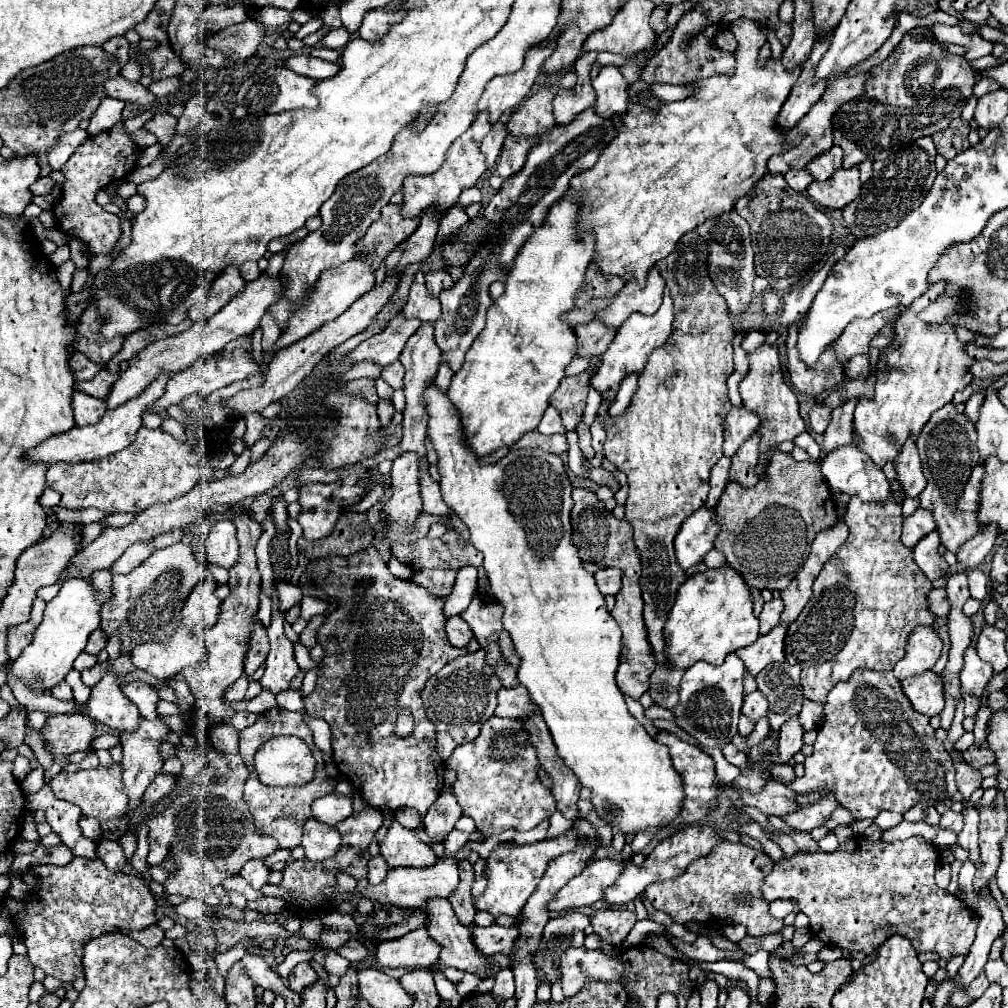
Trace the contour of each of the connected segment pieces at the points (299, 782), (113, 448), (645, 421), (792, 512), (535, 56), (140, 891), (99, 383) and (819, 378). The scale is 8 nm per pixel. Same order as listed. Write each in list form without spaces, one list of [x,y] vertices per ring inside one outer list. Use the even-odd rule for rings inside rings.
[[[273,736],[257,750],[255,766],[263,784],[303,786],[313,778],[315,758],[297,736]]]
[[[161,372],[161,374],[143,390],[143,394],[139,394],[139,396],[133,398],[133,400],[129,400],[127,404],[121,404],[121,406],[115,408],[115,410],[107,410],[105,416],[103,416],[97,424],[93,424],[93,426],[83,426],[83,428],[75,426],[71,432],[63,432],[63,434],[59,434],[59,436],[51,436],[51,438],[47,438],[43,444],[35,446],[35,448],[27,454],[27,458],[39,460],[39,462],[45,462],[45,464],[53,464],[53,462],[59,462],[59,460],[63,460],[63,462],[87,462],[87,460],[97,460],[97,458],[103,458],[103,456],[107,456],[107,454],[111,454],[111,452],[119,452],[119,450],[127,448],[127,446],[135,440],[135,434],[137,434],[137,430],[141,428],[141,424],[143,424],[143,422],[141,422],[141,416],[143,416],[145,412],[149,412],[151,404],[155,404],[155,402],[163,396],[165,384],[167,384],[167,380],[169,380],[171,376],[173,376],[171,372]]]
[[[689,230],[681,242],[675,246],[675,250],[665,258],[656,264],[659,267],[659,272],[661,276],[665,278],[665,284],[671,292],[671,298],[675,302],[675,320],[673,320],[673,332],[669,336],[669,340],[665,342],[665,348],[657,348],[649,360],[647,360],[647,366],[645,370],[641,372],[639,376],[639,388],[637,392],[633,394],[633,400],[629,404],[629,408],[617,416],[615,420],[609,418],[609,414],[603,416],[603,428],[607,432],[607,440],[605,440],[605,458],[609,462],[613,462],[617,466],[617,470],[621,470],[623,474],[627,474],[627,480],[629,480],[629,498],[625,502],[625,520],[631,522],[631,526],[635,528],[635,546],[639,550],[639,556],[641,556],[641,566],[643,566],[643,576],[639,580],[639,586],[643,590],[643,602],[645,602],[645,608],[643,608],[643,618],[645,618],[645,628],[647,628],[647,640],[651,644],[651,650],[653,650],[653,656],[655,656],[655,670],[651,672],[649,676],[649,690],[647,694],[651,696],[651,700],[657,704],[657,706],[663,706],[667,710],[673,710],[675,704],[679,702],[679,684],[681,684],[681,678],[685,674],[685,670],[681,668],[673,668],[667,658],[665,658],[665,636],[663,636],[663,626],[667,622],[667,614],[673,606],[673,600],[675,600],[675,594],[677,594],[677,588],[683,584],[683,580],[687,580],[685,572],[679,568],[677,564],[677,556],[675,556],[675,536],[679,534],[681,530],[681,524],[685,518],[689,518],[695,510],[699,510],[705,500],[707,500],[707,494],[709,494],[709,470],[713,468],[713,464],[723,456],[723,420],[725,420],[725,414],[729,412],[731,408],[731,402],[727,398],[727,378],[733,374],[733,346],[731,346],[731,340],[735,336],[735,328],[733,328],[733,322],[729,320],[727,316],[727,304],[723,300],[723,296],[719,296],[719,292],[715,292],[715,286],[711,282],[711,278],[707,276],[707,244],[703,238],[699,238],[697,230]]]
[[[775,450],[767,474],[753,488],[743,488],[733,480],[727,484],[715,508],[719,524],[723,524],[723,532],[719,534],[719,540],[715,540],[715,548],[725,554],[727,564],[741,572],[741,576],[745,576],[747,584],[751,584],[753,588],[783,590],[799,574],[799,568],[803,568],[815,532],[829,528],[829,524],[837,522],[839,516],[835,512],[835,500],[829,498],[831,490],[827,488],[819,466],[801,466],[789,454]]]
[[[547,42],[545,46],[537,44],[537,46],[529,48],[525,54],[525,60],[523,60],[523,68],[519,72],[495,76],[491,80],[491,84],[487,84],[487,88],[479,100],[477,112],[489,110],[491,122],[497,122],[507,108],[519,106],[523,102],[523,98],[529,94],[535,78],[539,76],[545,58],[551,56],[553,44],[555,42]]]
[[[73,858],[67,866],[33,866],[29,872],[9,874],[11,886],[3,898],[3,908],[13,916],[23,934],[27,956],[33,966],[55,978],[75,980],[83,946],[113,928],[143,930],[155,924],[156,899],[149,882],[137,876],[111,872],[101,860]]]
[[[101,370],[97,374],[97,378],[93,380],[87,380],[87,382],[79,382],[75,386],[75,390],[79,392],[85,392],[89,396],[95,396],[95,398],[101,398],[101,396],[107,396],[107,392],[111,390],[111,384],[117,380],[117,374],[111,374],[107,370]]]
[[[803,322],[791,324],[789,334],[787,334],[789,380],[797,390],[811,394],[811,396],[819,396],[843,380],[843,368],[841,368],[841,362],[837,360],[833,346],[827,346],[825,352],[819,356],[819,360],[813,366],[803,364],[803,360],[799,358],[799,352],[797,352],[797,336],[799,336],[801,326],[803,326]]]

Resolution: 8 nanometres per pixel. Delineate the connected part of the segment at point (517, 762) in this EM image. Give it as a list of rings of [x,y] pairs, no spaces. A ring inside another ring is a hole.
[[[491,716],[473,742],[465,742],[447,760],[449,768],[455,768],[457,780],[453,784],[455,796],[463,814],[473,818],[477,830],[487,838],[507,828],[531,830],[543,818],[555,812],[555,800],[551,792],[537,778],[537,754],[527,744],[527,734],[517,720]],[[511,738],[511,754],[493,754],[499,740]]]

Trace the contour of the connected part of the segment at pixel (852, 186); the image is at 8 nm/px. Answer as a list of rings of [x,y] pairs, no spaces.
[[[839,168],[833,172],[829,180],[811,182],[807,194],[813,202],[821,204],[823,208],[843,208],[847,202],[853,202],[861,192],[859,168]]]

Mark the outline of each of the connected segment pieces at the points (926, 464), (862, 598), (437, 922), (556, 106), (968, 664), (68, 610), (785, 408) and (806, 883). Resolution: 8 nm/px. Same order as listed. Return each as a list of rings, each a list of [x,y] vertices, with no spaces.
[[[947,404],[923,426],[917,438],[917,448],[923,462],[923,474],[927,478],[927,486],[919,496],[921,506],[933,512],[937,530],[941,534],[941,544],[949,552],[957,554],[957,550],[979,532],[977,512],[965,512],[957,508],[957,500],[963,494],[973,464],[979,464],[977,432],[965,414],[959,414],[953,404]]]
[[[891,490],[887,500],[883,504],[877,504],[877,502],[865,502],[861,504],[859,498],[851,498],[849,500],[849,506],[847,506],[847,514],[845,514],[845,524],[849,526],[849,538],[847,538],[847,544],[843,544],[843,548],[839,548],[839,552],[835,552],[835,556],[831,556],[831,560],[827,560],[823,564],[823,570],[821,574],[815,578],[813,582],[813,596],[809,600],[809,604],[803,608],[803,612],[799,614],[799,618],[789,626],[787,630],[787,640],[785,640],[785,658],[789,662],[795,662],[795,664],[801,664],[801,686],[803,686],[803,696],[809,698],[809,700],[815,700],[815,702],[823,702],[827,692],[841,680],[847,680],[851,676],[851,672],[855,668],[871,668],[871,670],[893,670],[895,662],[901,660],[905,656],[905,644],[907,644],[907,636],[909,632],[917,626],[917,624],[933,624],[935,620],[935,614],[929,610],[929,604],[927,604],[927,592],[933,588],[931,580],[927,580],[927,576],[923,576],[923,572],[919,572],[919,566],[915,564],[913,560],[913,550],[903,546],[901,542],[901,522],[903,522],[903,516],[901,516],[901,504],[897,504],[897,498],[895,498],[895,492]]]
[[[427,898],[427,900],[425,900],[425,906],[423,906],[423,912],[427,914],[427,926],[425,926],[425,930],[427,930],[429,936],[441,946],[439,960],[441,960],[443,964],[455,966],[455,968],[459,968],[459,970],[463,970],[463,972],[479,974],[481,978],[493,976],[493,974],[497,972],[497,966],[493,966],[493,968],[489,966],[487,956],[479,956],[479,952],[475,952],[475,946],[471,944],[471,932],[469,932],[467,926],[463,926],[463,924],[457,920],[457,916],[455,916],[455,912],[453,912],[449,900],[445,900],[445,898]]]
[[[585,52],[575,62],[573,70],[577,74],[577,84],[573,88],[559,88],[553,98],[553,114],[557,126],[567,126],[579,112],[595,104],[595,90],[591,86],[591,66],[595,64],[595,52]]]
[[[969,646],[961,670],[961,694],[965,698],[965,716],[973,716],[979,710],[979,698],[991,678],[993,678],[991,664],[983,662],[977,650]]]
[[[69,578],[63,582],[59,594],[47,602],[43,622],[37,626],[31,644],[21,652],[21,656],[13,662],[13,674],[23,678],[27,686],[31,686],[35,680],[43,680],[45,688],[57,686],[65,674],[73,668],[75,658],[83,652],[87,638],[93,630],[99,628],[101,616],[101,602],[97,600],[97,588],[91,580],[79,580]]]
[[[763,342],[755,352],[747,354],[747,360],[749,360],[749,372],[741,380],[739,392],[741,392],[741,398],[743,398],[743,406],[747,410],[753,410],[761,418],[763,444],[761,444],[761,458],[759,460],[761,460],[761,464],[765,464],[763,452],[769,450],[769,448],[775,450],[775,446],[779,442],[793,440],[795,436],[805,432],[805,422],[803,422],[803,418],[799,414],[799,402],[797,402],[791,386],[785,384],[777,348],[767,344],[767,342]]]
[[[853,836],[843,842],[835,852],[797,852],[775,864],[773,872],[763,880],[763,898],[773,902],[777,898],[795,900],[797,908],[811,920],[811,934],[825,946],[841,948],[843,952],[861,950],[871,954],[887,936],[901,934],[911,940],[917,952],[933,950],[941,958],[949,960],[955,954],[967,954],[977,930],[977,914],[961,906],[961,900],[941,890],[933,876],[939,864],[939,854],[933,844],[921,836],[907,838],[903,842],[869,842],[865,836]]]

